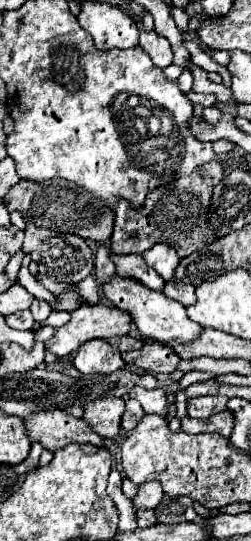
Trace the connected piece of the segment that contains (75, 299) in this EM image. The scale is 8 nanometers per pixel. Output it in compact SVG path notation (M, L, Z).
M69 290L69 292L65 292L65 294L59 294L57 296L59 298L59 304L53 304L51 308L53 310L75 310L77 306L79 306L79 302L81 302L81 296L75 292L75 290Z

